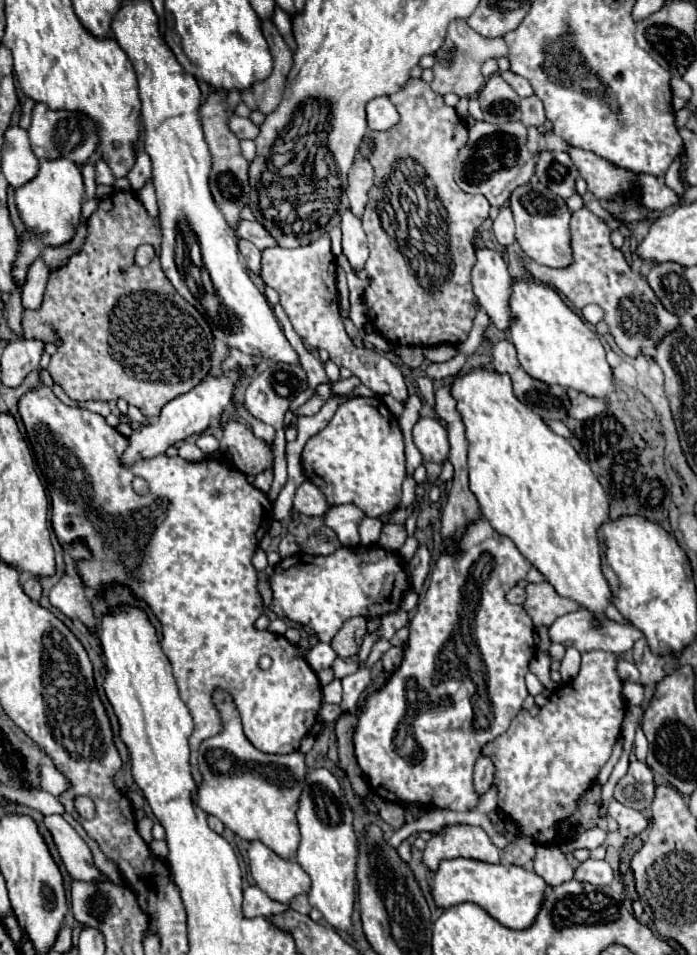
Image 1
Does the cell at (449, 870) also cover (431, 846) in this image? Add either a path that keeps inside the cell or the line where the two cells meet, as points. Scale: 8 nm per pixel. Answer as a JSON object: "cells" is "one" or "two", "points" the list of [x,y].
{"cells":"two","points":[[433,874],[438,871],[440,863],[448,859],[475,859],[476,861],[491,864],[500,864],[502,861]]}

